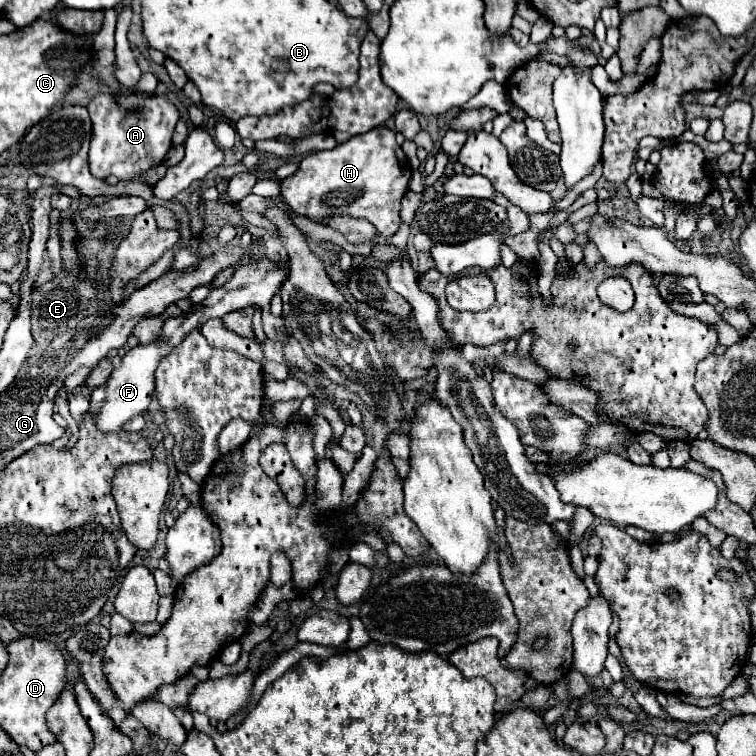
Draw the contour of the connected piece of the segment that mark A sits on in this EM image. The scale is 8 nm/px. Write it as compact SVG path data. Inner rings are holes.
M98 93L90 105L92 143L90 171L94 177L106 179L116 175L126 181L140 181L142 173L160 165L172 147L172 133L178 123L178 109L166 95L122 95Z

